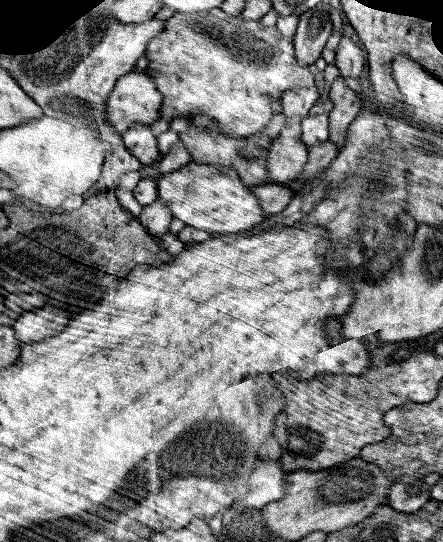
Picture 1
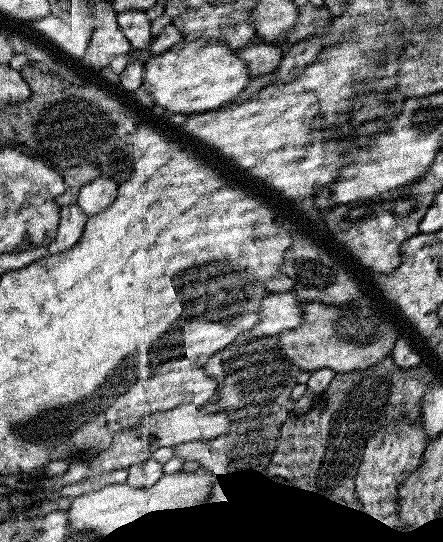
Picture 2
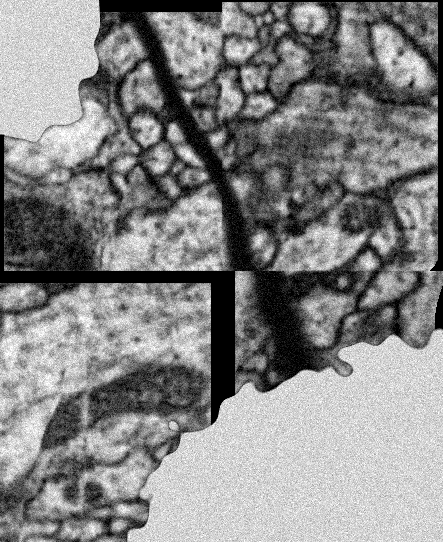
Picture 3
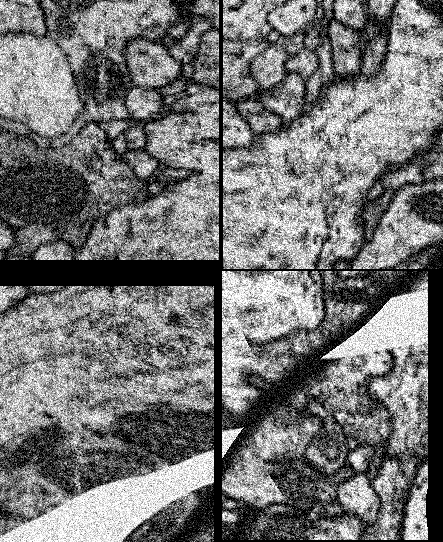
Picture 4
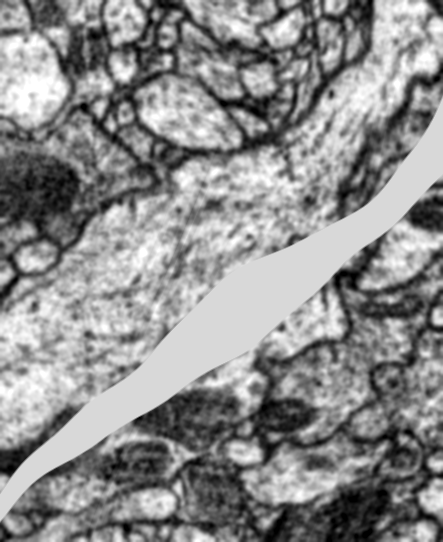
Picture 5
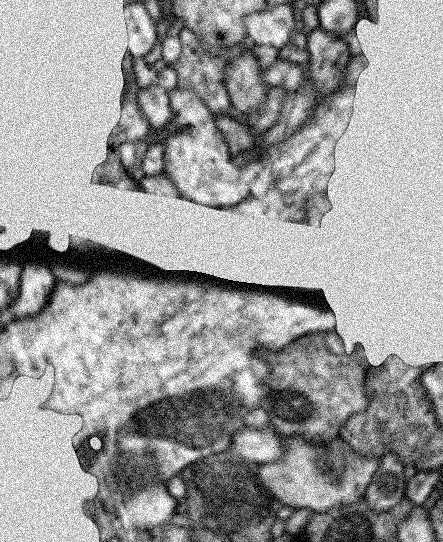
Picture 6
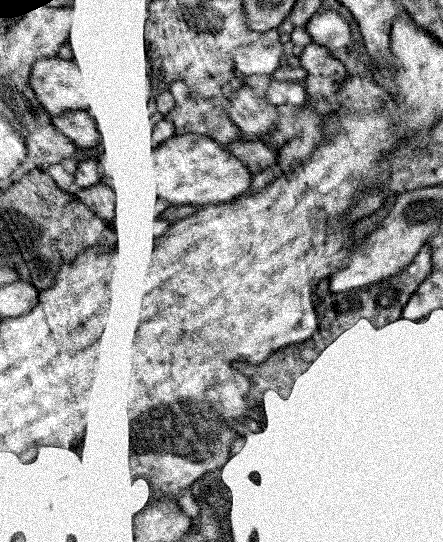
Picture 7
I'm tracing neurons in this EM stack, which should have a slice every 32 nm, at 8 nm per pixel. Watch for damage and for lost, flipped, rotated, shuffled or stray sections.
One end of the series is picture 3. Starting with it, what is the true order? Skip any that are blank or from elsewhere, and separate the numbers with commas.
3, 1, 2, 7, 6, 5, 4

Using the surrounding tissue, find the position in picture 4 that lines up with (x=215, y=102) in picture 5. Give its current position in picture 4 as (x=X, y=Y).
(x=227, y=104)

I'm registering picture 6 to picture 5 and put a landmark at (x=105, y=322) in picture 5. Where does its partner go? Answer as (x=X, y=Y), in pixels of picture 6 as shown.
(x=138, y=350)

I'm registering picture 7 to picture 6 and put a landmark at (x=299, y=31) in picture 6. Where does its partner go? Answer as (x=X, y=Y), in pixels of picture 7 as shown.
(x=289, y=52)

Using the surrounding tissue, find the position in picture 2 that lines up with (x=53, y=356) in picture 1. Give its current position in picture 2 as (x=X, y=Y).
(x=108, y=228)

